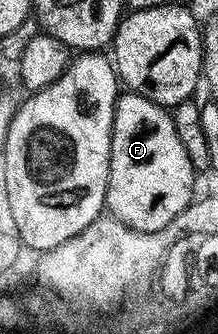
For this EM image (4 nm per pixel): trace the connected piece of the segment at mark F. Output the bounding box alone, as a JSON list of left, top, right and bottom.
[105,92,195,231]

